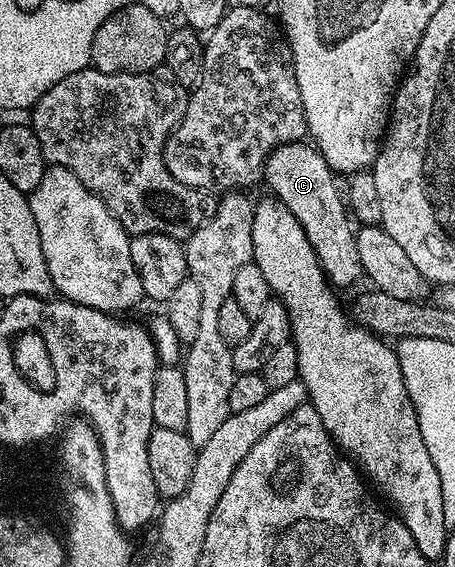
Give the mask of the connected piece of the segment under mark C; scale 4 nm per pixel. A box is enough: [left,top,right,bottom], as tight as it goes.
[264,141,363,287]

